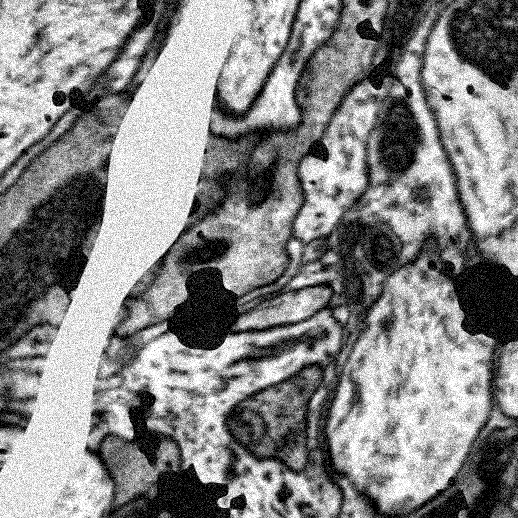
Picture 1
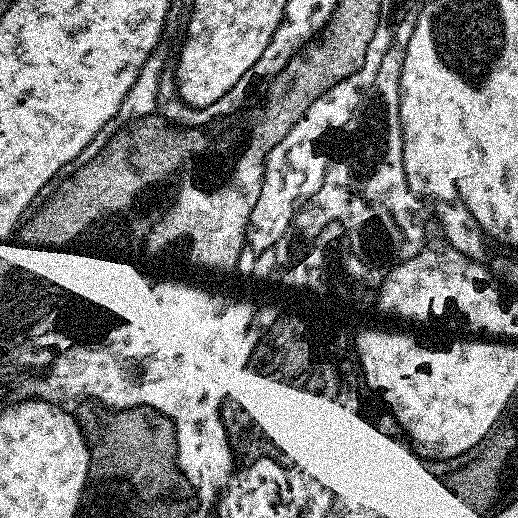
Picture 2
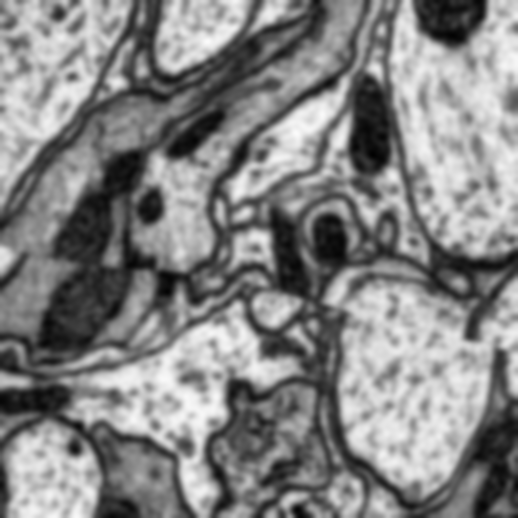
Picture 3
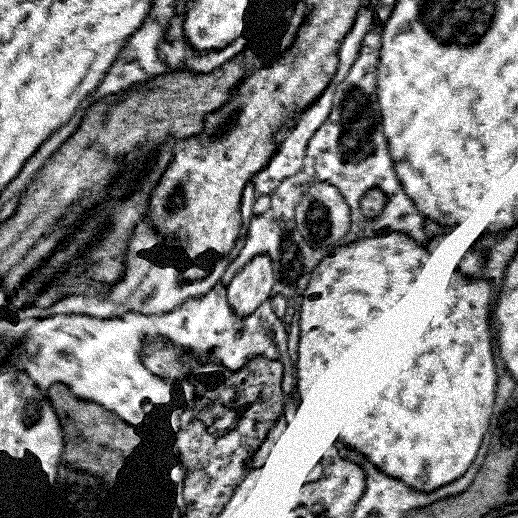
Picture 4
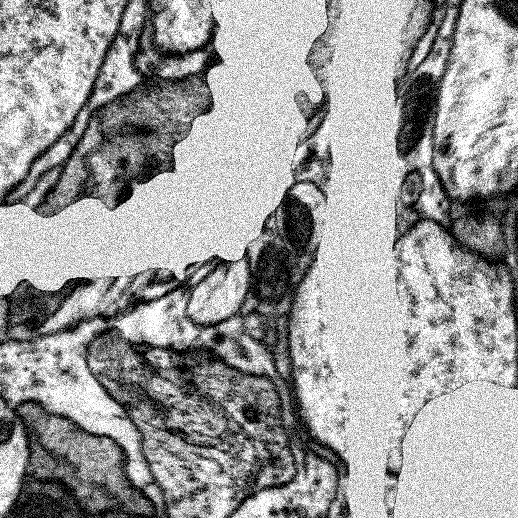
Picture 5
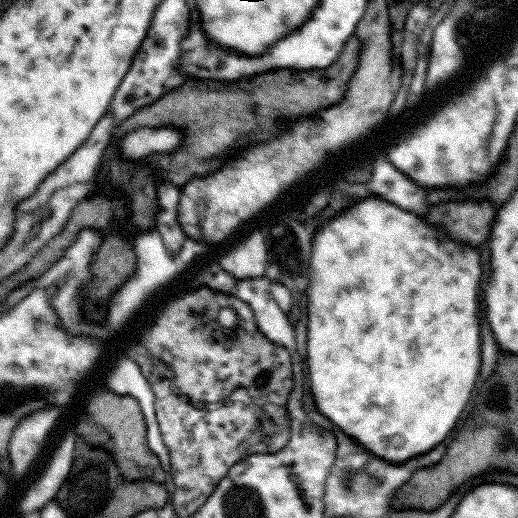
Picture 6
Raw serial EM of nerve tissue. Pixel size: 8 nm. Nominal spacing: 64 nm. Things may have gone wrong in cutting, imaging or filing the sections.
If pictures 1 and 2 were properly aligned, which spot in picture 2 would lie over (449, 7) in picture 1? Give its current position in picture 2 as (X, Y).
(432, 11)

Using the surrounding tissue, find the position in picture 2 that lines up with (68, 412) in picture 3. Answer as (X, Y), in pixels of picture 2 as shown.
(55, 381)

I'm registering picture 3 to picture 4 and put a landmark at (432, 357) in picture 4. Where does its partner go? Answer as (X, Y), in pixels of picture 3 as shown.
(435, 365)

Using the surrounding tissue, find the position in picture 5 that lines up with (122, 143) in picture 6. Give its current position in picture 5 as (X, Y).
(107, 130)

